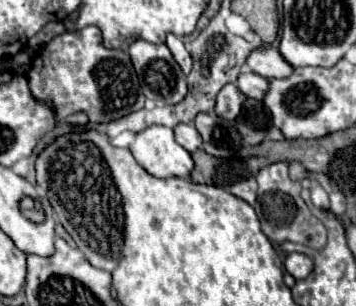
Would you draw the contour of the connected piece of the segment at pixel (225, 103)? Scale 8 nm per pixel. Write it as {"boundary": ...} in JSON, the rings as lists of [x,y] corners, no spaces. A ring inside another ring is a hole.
{"boundary":[[[225,85],[219,95],[217,95],[217,105],[215,105],[215,113],[221,117],[221,119],[227,119],[227,121],[233,121],[237,119],[237,113],[241,113],[241,105],[245,101],[245,95],[233,85]]]}

